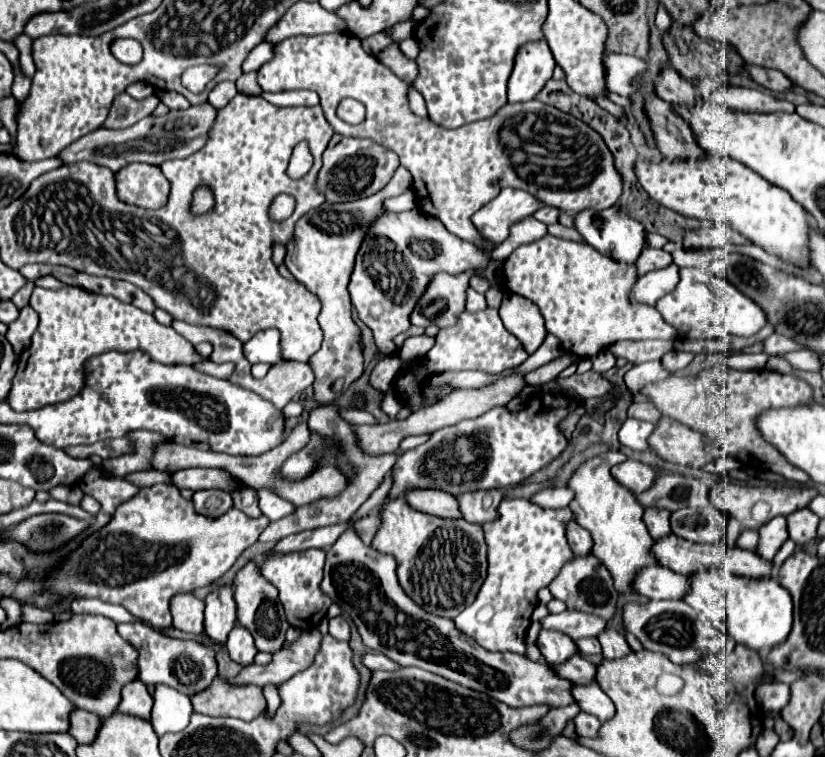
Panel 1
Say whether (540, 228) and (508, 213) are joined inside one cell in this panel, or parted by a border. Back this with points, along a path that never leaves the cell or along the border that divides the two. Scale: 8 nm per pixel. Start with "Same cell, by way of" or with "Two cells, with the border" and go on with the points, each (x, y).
Two cells, with the border (495, 246), (501, 245), (509, 237), (510, 227), (514, 223), (520, 222), (522, 219), (532, 216)

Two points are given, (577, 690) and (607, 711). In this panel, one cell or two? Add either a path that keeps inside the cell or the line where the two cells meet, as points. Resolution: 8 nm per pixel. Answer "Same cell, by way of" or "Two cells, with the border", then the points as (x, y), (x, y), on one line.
Same cell, by way of (592, 701)

